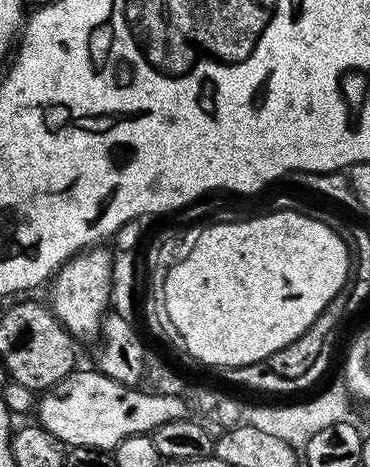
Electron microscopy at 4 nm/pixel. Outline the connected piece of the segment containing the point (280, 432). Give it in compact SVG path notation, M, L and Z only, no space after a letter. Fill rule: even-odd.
M336 377L316 399L300 405L252 405L250 403L234 408L230 399L216 401L206 411L210 422L218 429L233 429L236 426L248 426L259 428L271 436L279 436L286 443L297 446L300 439L306 440L311 437L315 430L328 427L329 424L347 420L349 392L342 377Z

